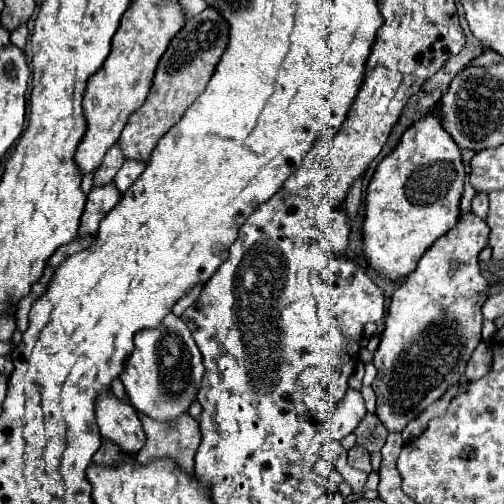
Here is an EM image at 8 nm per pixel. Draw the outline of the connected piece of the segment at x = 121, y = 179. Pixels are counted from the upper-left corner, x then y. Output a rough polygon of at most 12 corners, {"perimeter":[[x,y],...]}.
{"perimeter":[[125,160],[115,184],[125,192],[145,170],[145,162]]}

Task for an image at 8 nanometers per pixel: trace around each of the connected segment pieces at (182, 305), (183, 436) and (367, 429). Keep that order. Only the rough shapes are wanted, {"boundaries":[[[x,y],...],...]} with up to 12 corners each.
{"boundaries":[[[195,286],[173,306],[173,314],[181,316],[185,308],[199,298],[201,286]],[[139,414],[147,436],[137,462],[169,456],[193,470],[199,422],[181,414],[157,422]],[[375,414],[353,430],[369,454],[383,448],[389,432]]]}

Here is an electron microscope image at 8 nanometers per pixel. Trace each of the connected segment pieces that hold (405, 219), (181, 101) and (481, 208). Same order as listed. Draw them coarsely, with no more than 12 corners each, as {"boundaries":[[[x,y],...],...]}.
{"boundaries":[[[435,114],[367,188],[363,254],[407,278],[457,224],[461,150]],[[211,6],[171,40],[119,146],[149,160],[207,88],[229,24]],[[477,192],[471,210],[479,218],[487,216],[487,192]]]}

